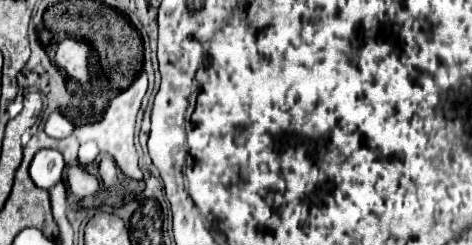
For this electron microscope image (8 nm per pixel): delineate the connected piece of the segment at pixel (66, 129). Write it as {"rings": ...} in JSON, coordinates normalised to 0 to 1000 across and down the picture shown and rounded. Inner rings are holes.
{"rings":[[[110,457],[106,473],[102,473],[102,490],[97,490],[97,547],[102,555],[110,555],[110,563],[140,563],[140,555],[148,555],[153,547],[153,531],[157,531],[157,514],[153,514],[153,498],[140,482],[140,473],[131,473],[127,457]]]}

